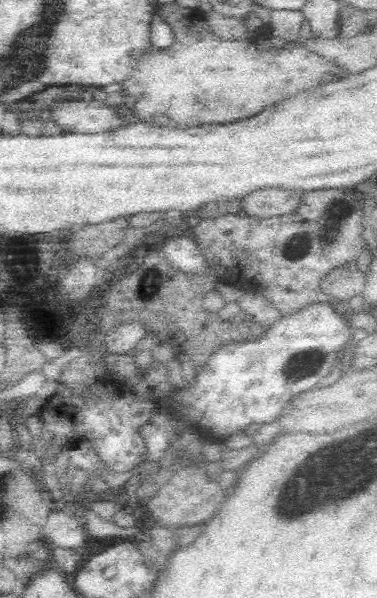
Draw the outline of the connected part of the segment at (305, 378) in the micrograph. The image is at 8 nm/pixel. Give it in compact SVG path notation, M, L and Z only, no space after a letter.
M314 299L303 309L287 313L285 317L277 319L271 325L265 326L265 332L257 339L246 341L229 341L223 347L217 347L207 363L196 371L193 381L183 379L183 385L171 383L169 369L161 361L151 361L145 369L137 365L133 359L133 351L129 355L125 351L115 352L99 346L91 350L87 355L87 361L91 359L91 365L97 369L101 367L101 373L85 385L87 397L79 395L75 387L61 385L61 389L41 405L39 411L39 431L41 441L45 445L45 461L53 463L57 455L67 447L77 447L79 443L87 441L87 445L97 453L99 461L109 473L129 473L135 471L135 467L141 467L147 461L147 445L141 437L141 429L145 425L151 425L153 415L167 411L170 421L182 430L194 431L200 440L207 442L224 441L236 433L245 431L251 423L271 423L275 421L277 413L281 411L283 403L293 397L295 393L307 391L315 387L331 369L337 351L345 343L352 340L353 329L343 321L340 313L340 303L333 299Z

